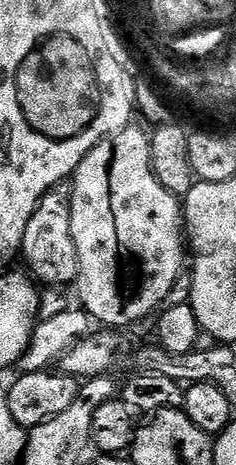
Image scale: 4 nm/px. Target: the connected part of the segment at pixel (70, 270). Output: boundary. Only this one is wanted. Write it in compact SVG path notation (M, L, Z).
M70 187L51 188L41 198L37 210L25 226L22 256L24 262L27 263L26 271L40 285L68 286L67 284L76 283L79 274L79 259L77 258L77 246L73 242Z

